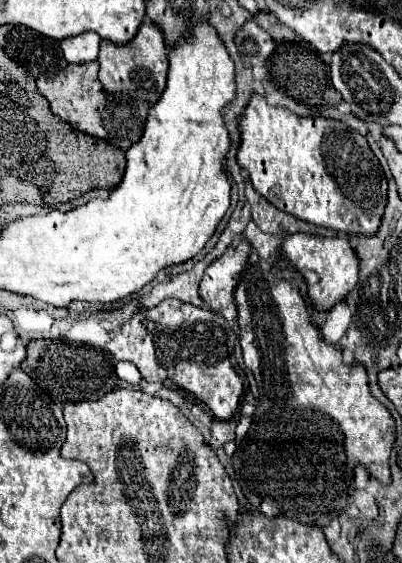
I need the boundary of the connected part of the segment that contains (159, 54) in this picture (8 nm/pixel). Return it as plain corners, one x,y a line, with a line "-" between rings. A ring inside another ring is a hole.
145,21
139,27
137,35
127,45
117,45
117,43
103,39
97,61
99,61
99,81
111,93
119,91
119,93
127,93
135,99
155,103
165,89
167,69
169,69
165,35
163,35
161,27
151,21

